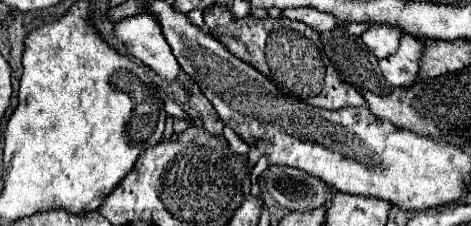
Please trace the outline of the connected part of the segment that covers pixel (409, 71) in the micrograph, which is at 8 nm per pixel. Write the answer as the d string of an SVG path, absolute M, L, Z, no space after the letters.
M404 34L398 52L380 60L382 76L392 86L410 86L420 70L420 52L422 52L420 40L416 40L410 34Z

